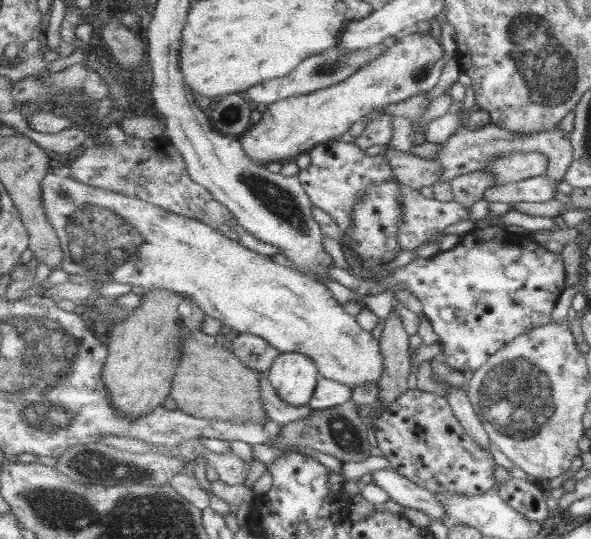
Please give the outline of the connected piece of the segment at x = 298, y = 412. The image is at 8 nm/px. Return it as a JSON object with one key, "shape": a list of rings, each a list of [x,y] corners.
{"shape":[[[261,372],[259,391],[261,391],[261,398],[269,418],[277,423],[288,424],[292,421],[299,421],[314,412],[314,408],[309,405],[297,407],[288,404],[283,398],[280,398],[267,373]]]}

